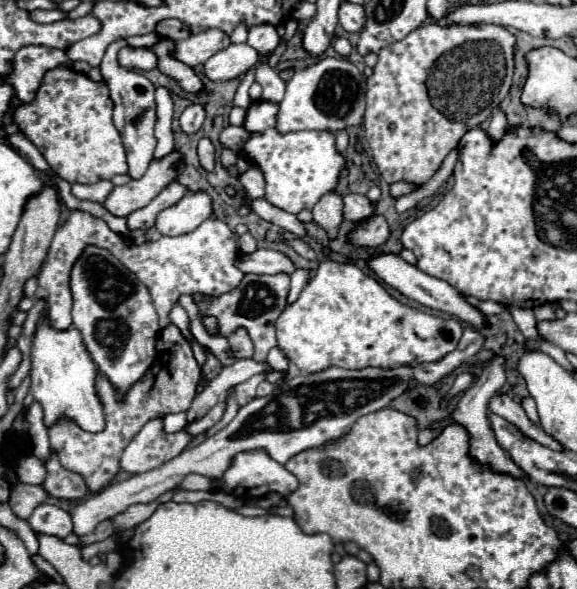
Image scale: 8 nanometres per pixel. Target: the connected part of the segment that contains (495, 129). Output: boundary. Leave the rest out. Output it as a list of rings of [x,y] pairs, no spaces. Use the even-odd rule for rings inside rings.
[[[495,110],[487,134],[489,134],[493,140],[499,140],[499,138],[503,136],[505,128],[507,128],[507,116],[505,116],[505,112],[503,112],[503,110]]]

